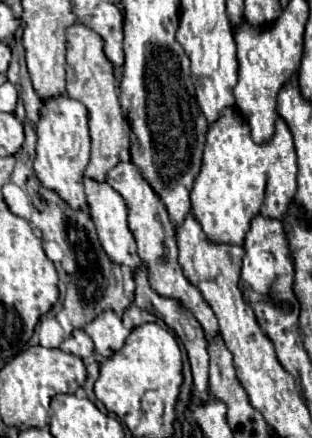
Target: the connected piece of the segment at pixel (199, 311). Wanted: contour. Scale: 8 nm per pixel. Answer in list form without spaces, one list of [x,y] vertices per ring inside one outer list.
[[[120,161],[118,165],[114,165],[108,171],[106,183],[112,185],[126,201],[128,205],[128,225],[130,231],[134,233],[134,239],[138,243],[138,255],[142,259],[144,269],[148,271],[148,279],[152,283],[152,289],[164,297],[174,297],[180,299],[180,303],[184,303],[188,309],[192,309],[192,313],[196,315],[196,319],[200,321],[204,333],[208,337],[218,333],[218,319],[214,315],[214,311],[210,309],[210,305],[206,303],[206,299],[202,297],[200,289],[194,287],[182,273],[182,267],[178,265],[178,247],[176,247],[176,229],[168,217],[168,211],[160,199],[160,195],[150,187],[150,183],[144,179],[140,167],[134,161]]]

